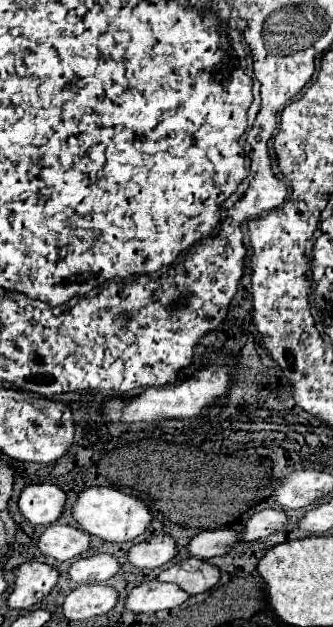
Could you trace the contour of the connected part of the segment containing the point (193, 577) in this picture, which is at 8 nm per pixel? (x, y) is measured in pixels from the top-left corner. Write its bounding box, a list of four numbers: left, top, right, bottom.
[159,558,221,596]

